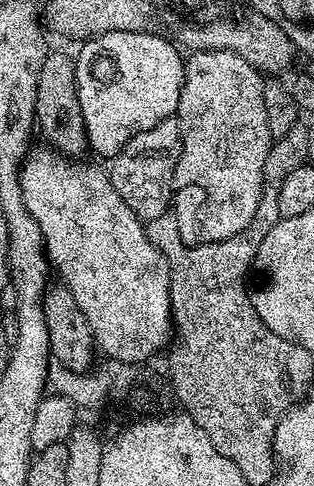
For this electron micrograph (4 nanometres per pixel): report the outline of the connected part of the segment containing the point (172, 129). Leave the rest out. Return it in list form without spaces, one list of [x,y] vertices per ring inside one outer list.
[[[173,118],[151,126],[151,130],[143,130],[139,134],[135,134],[127,142],[127,146],[123,146],[123,150],[119,150],[119,154],[112,157],[110,164],[113,165],[108,165],[107,168],[111,186],[115,186],[115,190],[119,190],[119,198],[123,198],[123,202],[127,202],[127,206],[137,215],[138,220],[148,222],[166,215],[170,211],[169,199],[172,198],[173,192],[175,193],[173,171],[180,157],[181,125]]]

